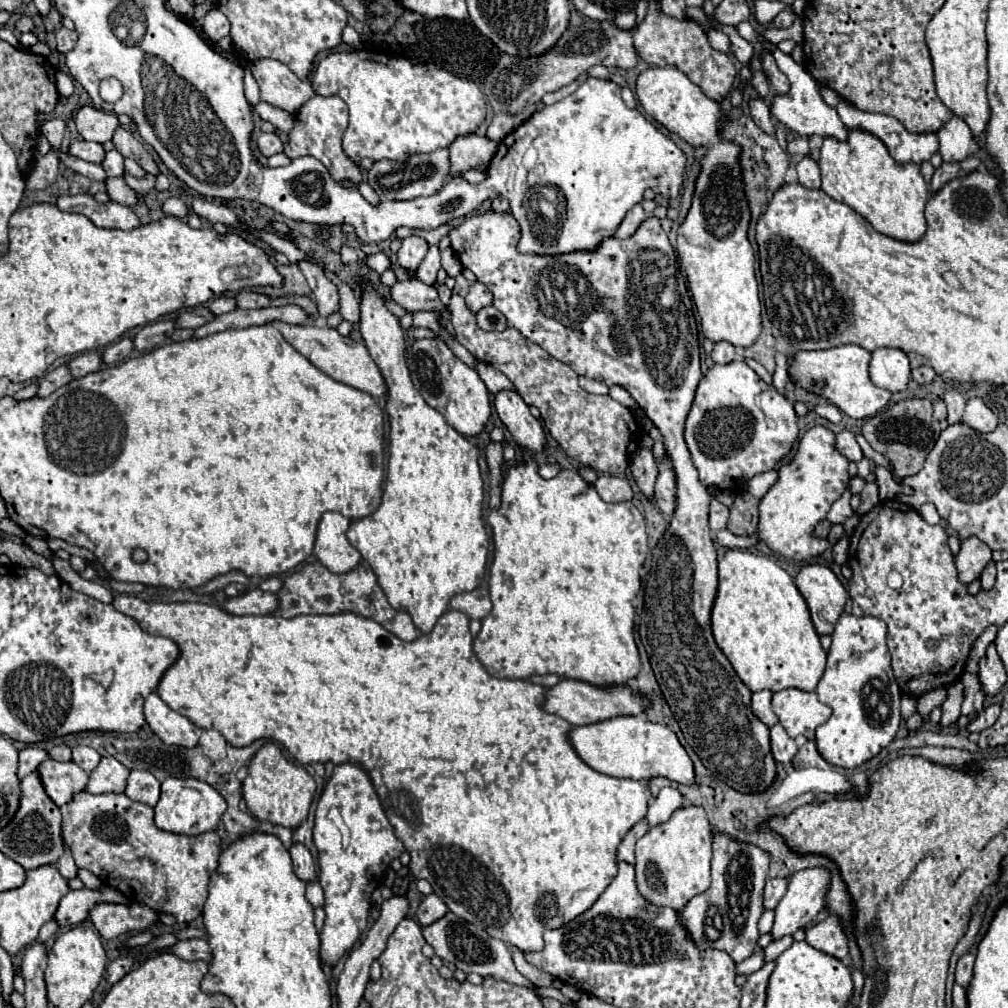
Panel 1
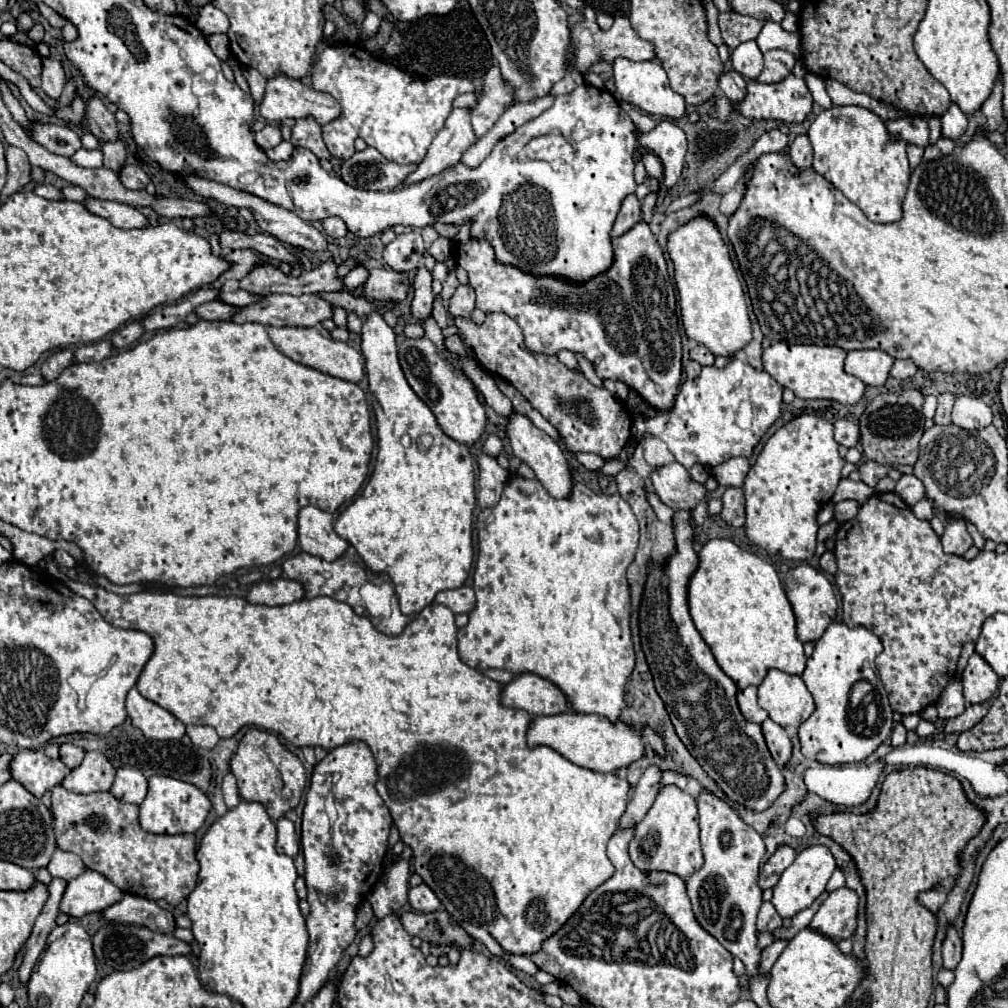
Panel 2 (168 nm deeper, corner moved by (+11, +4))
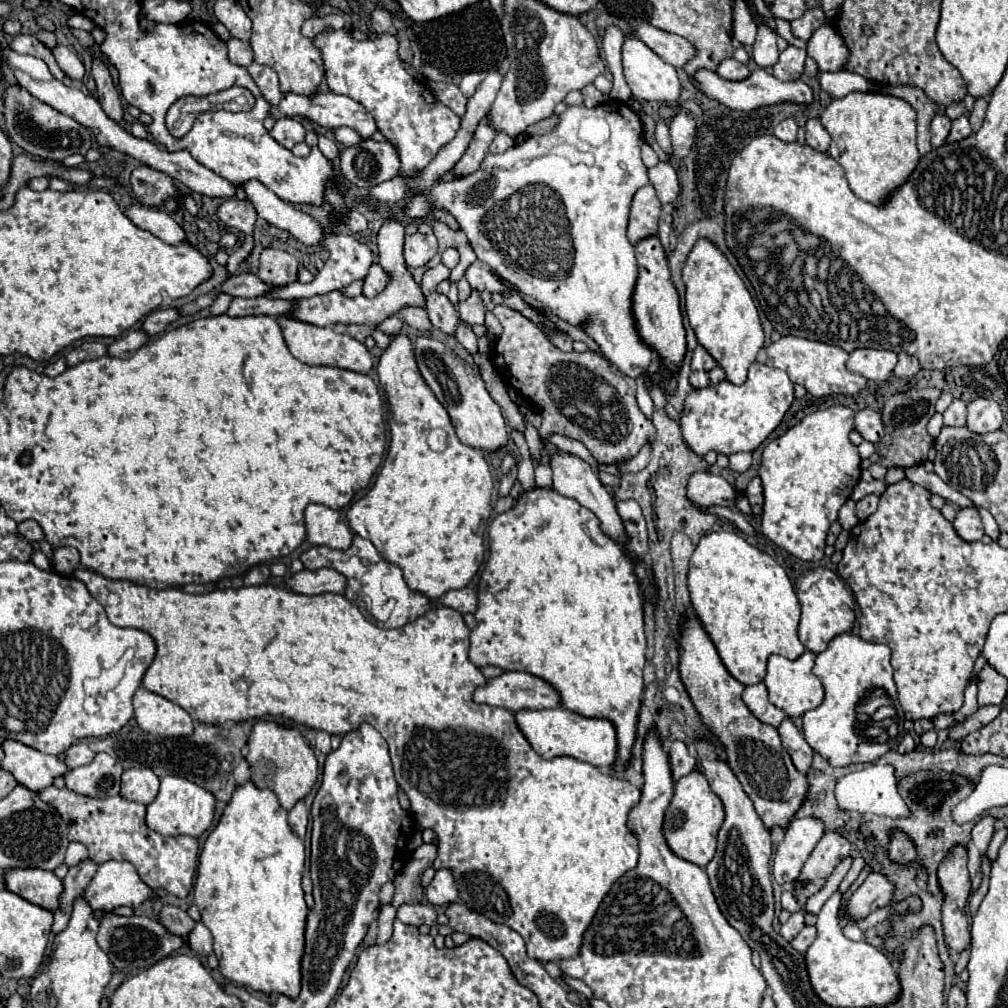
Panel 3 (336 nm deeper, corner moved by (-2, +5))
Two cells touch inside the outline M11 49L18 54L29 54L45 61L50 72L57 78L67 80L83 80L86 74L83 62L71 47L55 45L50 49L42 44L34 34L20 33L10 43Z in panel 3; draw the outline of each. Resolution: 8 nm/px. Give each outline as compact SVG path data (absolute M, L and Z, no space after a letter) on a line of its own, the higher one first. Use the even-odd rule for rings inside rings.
M17 34L17 36L14 36L12 39L10 47L18 54L29 54L43 59L45 64L49 67L50 72L55 76L55 78L57 78L57 80L67 82L68 76L66 73L63 73L61 67L58 66L53 57L52 49L47 48L45 44L42 44L34 34Z
M55 45L52 48L52 54L63 73L67 74L68 80L83 80L86 74L83 62L71 47Z

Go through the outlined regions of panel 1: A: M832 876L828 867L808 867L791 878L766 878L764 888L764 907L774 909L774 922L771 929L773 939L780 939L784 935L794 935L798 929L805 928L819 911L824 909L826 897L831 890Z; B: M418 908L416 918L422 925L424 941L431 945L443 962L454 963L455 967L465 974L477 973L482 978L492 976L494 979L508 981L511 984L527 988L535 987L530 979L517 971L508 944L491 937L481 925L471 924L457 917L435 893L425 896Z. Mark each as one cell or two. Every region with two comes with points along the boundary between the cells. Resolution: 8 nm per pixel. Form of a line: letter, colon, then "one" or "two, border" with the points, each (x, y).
A: two, border (789, 878), (786, 891), (779, 899), (774, 910)
B: two, border (449, 911), (437, 920), (422, 926)

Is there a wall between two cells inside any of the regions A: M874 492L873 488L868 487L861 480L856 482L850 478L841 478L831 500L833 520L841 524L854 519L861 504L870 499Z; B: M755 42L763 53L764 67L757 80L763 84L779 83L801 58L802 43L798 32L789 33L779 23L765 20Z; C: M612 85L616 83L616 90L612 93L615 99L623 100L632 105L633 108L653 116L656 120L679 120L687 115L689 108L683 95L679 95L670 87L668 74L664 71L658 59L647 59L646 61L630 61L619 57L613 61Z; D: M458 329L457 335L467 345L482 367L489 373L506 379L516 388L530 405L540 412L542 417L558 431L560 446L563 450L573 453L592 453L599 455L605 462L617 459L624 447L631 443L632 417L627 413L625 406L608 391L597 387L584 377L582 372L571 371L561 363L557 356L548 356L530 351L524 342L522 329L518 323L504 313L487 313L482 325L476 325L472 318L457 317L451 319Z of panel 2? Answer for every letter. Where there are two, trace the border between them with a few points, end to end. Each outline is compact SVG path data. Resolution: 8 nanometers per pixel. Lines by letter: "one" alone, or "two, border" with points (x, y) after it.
A: two, border (833, 504), (846, 499), (856, 500), (860, 504)
B: two, border (763, 54), (773, 48), (785, 48), (798, 59)
C: one
D: one

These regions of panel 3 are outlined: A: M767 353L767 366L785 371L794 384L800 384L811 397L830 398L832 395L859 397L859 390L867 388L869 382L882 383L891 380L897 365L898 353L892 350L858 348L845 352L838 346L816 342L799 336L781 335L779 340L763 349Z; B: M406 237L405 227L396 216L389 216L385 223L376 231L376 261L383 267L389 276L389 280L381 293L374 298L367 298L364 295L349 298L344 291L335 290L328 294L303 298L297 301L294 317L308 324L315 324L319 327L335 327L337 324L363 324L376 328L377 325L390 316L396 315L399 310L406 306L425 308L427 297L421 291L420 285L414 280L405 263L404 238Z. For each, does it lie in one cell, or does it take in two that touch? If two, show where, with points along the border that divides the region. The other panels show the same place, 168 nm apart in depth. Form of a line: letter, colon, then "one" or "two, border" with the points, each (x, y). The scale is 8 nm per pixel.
A: two, border (849, 353), (845, 366), (849, 370), (862, 375), (868, 382)
B: one

